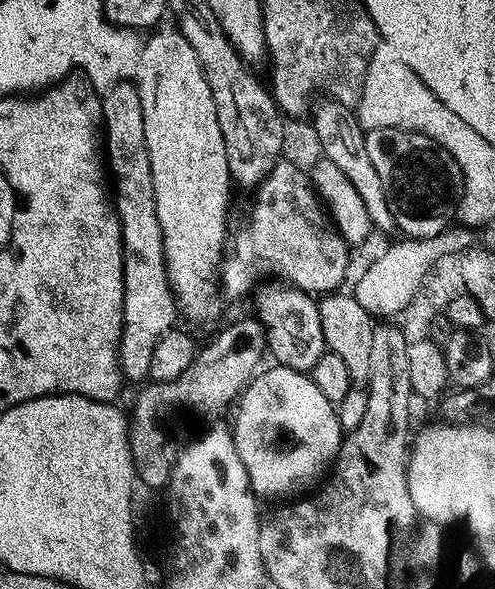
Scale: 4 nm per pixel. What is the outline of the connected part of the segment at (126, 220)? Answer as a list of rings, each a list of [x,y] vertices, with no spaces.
[[[130,81],[119,82],[102,95],[103,129],[105,131],[105,162],[113,179],[113,205],[119,214],[123,233],[123,339],[119,342],[119,366],[128,383],[142,383],[149,375],[153,348],[167,330],[176,325],[177,303],[167,279],[167,265],[163,255],[161,224],[157,218],[157,204],[153,192],[153,172],[149,168],[149,148],[145,144],[145,124],[141,112],[139,91]]]

